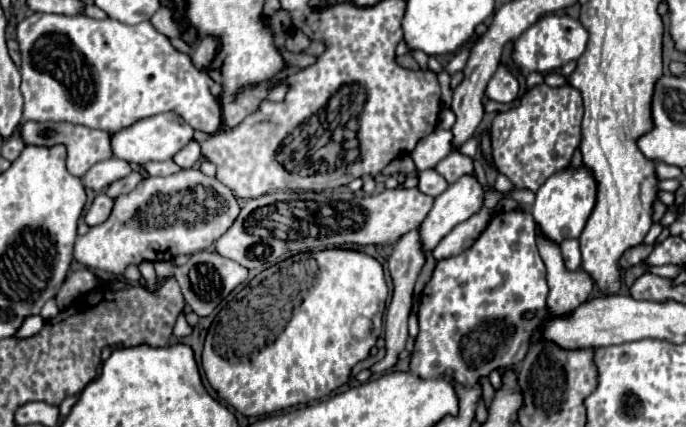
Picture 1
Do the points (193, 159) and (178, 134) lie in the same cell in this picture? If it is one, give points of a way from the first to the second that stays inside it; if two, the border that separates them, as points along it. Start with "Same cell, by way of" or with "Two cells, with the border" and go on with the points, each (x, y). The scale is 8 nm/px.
Two cells, with the border (172, 159), (181, 149), (183, 149), (183, 147), (185, 147), (185, 145), (188, 145), (192, 140), (196, 138)

